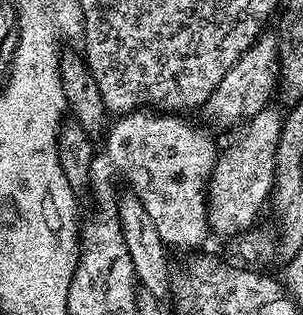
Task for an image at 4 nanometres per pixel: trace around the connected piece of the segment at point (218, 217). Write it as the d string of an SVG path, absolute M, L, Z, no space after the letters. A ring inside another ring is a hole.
M270 104L264 110L260 110L254 118L249 119L244 127L245 135L234 144L230 150L222 149L217 155L217 163L209 177L207 187L207 201L209 203L209 226L210 229L221 236L235 236L249 229L261 210L261 205L270 201L275 180L276 149L279 145L282 111L277 111L276 105Z

